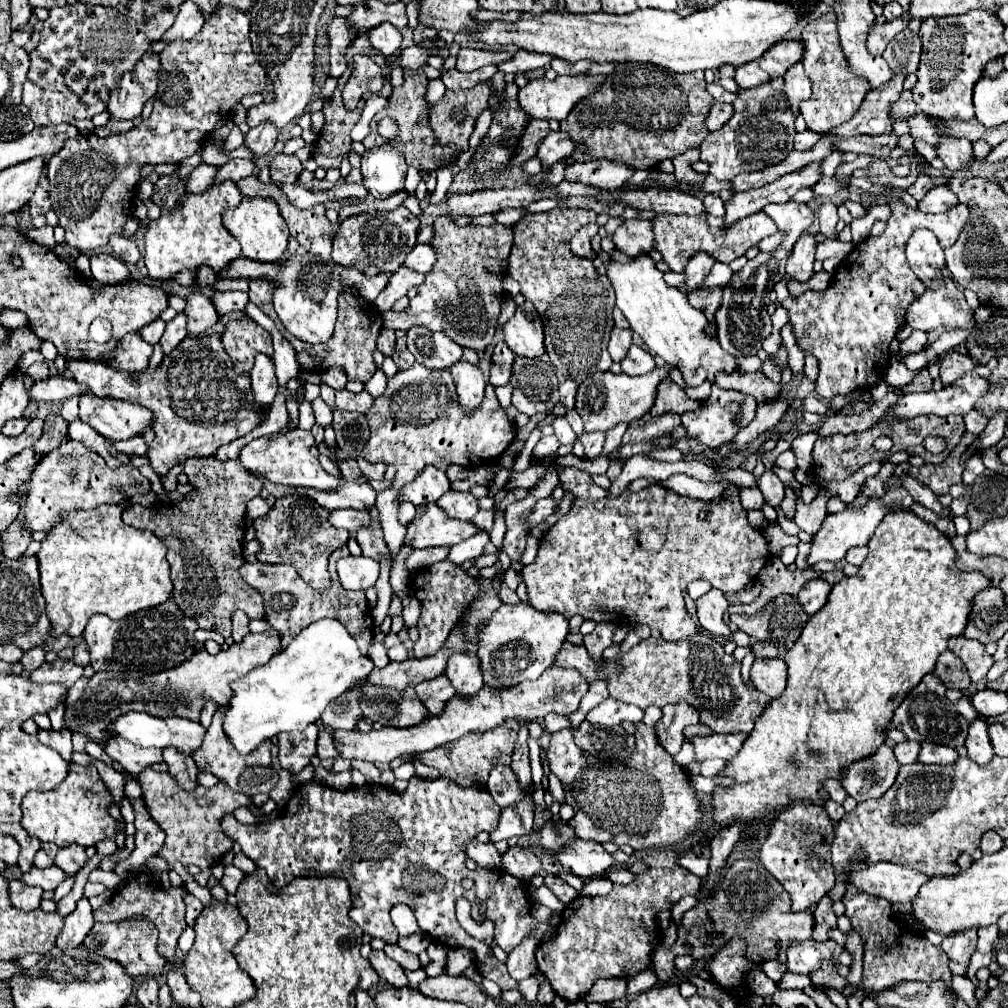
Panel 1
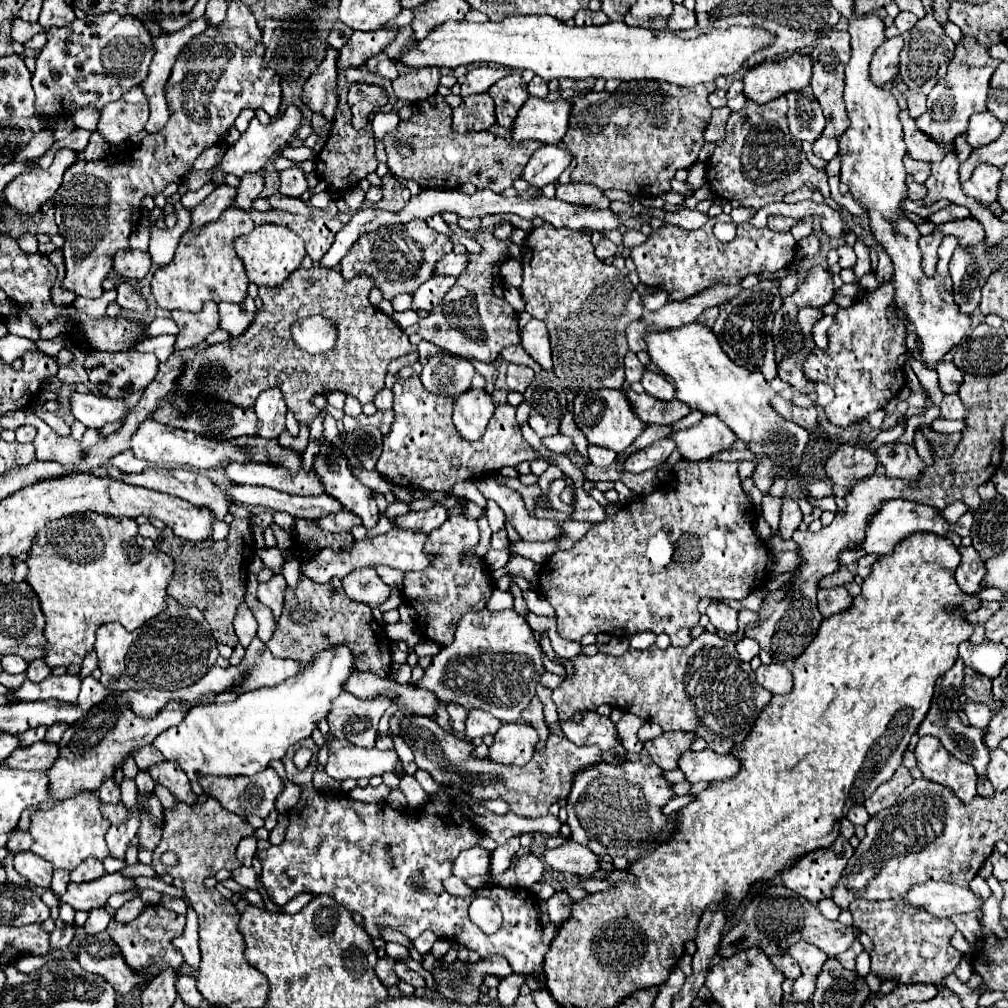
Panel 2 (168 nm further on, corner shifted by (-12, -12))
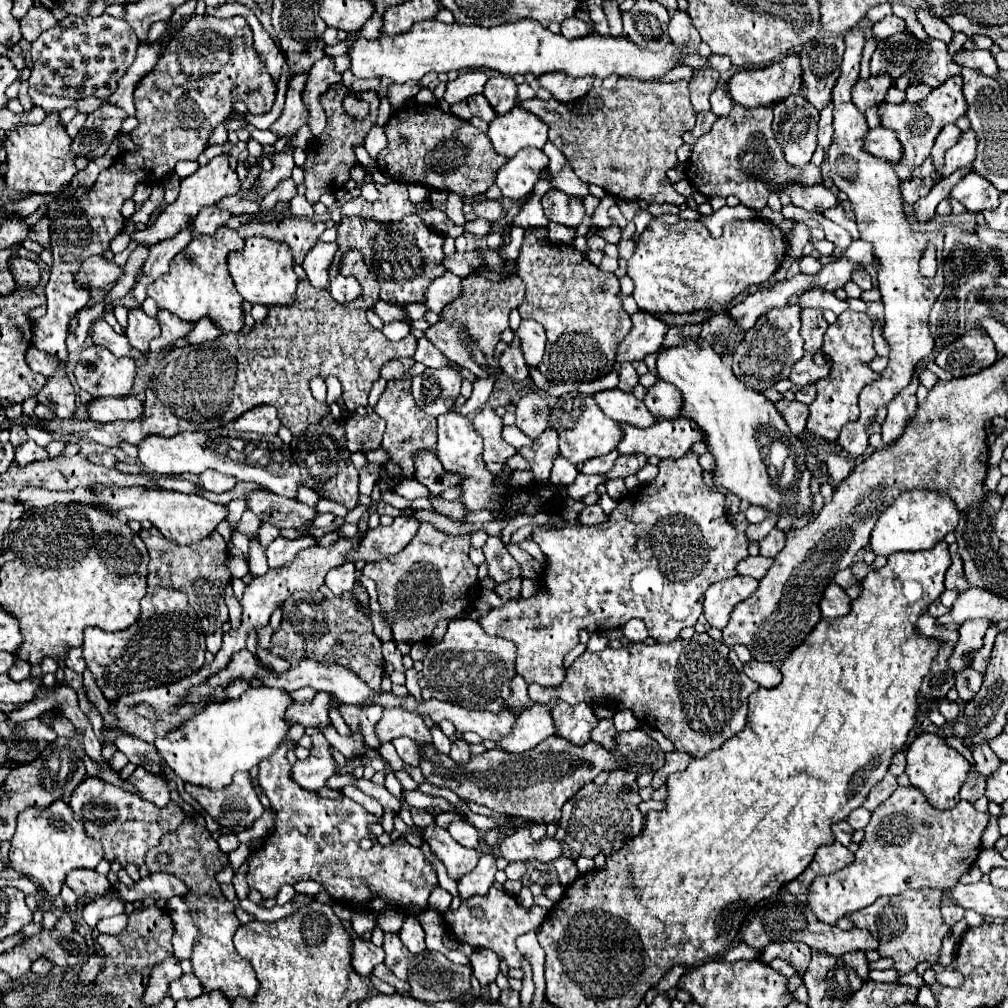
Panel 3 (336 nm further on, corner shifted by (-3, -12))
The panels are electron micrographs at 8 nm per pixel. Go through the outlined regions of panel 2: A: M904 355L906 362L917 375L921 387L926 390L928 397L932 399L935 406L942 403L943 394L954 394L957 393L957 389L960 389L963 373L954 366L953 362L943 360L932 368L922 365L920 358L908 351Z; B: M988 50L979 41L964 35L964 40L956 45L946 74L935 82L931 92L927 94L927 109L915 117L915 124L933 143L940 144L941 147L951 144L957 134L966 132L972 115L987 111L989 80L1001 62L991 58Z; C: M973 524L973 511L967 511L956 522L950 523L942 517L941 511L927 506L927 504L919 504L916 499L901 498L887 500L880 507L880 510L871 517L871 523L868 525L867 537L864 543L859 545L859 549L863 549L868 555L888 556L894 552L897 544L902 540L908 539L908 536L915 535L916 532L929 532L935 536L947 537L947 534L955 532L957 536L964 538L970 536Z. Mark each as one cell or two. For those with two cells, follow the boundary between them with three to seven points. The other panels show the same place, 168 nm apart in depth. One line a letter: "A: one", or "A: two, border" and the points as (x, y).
A: two, border (934, 367), (938, 376), (938, 388), (943, 393)
B: one
C: one

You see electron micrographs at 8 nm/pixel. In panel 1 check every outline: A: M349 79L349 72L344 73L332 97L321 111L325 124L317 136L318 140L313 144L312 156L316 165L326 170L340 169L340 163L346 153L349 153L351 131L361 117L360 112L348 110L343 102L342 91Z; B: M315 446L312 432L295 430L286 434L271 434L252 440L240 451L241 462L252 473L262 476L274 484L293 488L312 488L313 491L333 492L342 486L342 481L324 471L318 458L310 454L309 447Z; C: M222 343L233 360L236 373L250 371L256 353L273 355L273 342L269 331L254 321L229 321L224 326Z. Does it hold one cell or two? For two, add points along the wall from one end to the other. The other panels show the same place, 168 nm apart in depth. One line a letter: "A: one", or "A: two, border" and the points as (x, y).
A: one
B: one
C: one

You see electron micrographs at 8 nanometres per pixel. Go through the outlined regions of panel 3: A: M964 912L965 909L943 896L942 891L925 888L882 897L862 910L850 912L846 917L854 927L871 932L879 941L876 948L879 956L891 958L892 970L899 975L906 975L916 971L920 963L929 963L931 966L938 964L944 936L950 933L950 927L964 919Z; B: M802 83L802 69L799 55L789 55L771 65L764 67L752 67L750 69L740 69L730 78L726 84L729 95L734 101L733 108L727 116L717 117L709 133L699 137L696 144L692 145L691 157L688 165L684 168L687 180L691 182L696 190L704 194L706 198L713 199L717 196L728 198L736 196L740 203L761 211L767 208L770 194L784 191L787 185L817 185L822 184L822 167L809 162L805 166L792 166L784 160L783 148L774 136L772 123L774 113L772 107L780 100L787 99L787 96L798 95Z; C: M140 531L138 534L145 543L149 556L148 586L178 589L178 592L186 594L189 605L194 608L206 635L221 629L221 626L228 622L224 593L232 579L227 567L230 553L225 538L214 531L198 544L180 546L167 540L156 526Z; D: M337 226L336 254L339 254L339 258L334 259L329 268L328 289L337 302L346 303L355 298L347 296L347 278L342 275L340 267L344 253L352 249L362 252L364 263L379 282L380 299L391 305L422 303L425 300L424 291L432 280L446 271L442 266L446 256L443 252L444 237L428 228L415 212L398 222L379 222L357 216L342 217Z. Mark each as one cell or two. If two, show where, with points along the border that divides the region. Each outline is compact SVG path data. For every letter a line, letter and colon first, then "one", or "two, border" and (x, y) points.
A: two, border (943, 896), (939, 910), (942, 919), (950, 926)
B: two, border (734, 103), (736, 102), (745, 107), (771, 107)
C: one
D: one

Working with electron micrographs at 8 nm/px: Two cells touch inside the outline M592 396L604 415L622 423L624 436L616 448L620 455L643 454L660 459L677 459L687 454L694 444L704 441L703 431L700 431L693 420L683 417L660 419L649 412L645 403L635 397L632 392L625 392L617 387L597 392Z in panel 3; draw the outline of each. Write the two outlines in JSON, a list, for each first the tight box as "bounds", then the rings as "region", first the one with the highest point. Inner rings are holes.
[{"bounds":[592,387,660,428],"region":[[[617,387],[597,392],[592,396],[604,415],[619,423],[647,428],[659,422],[660,418],[649,412],[645,403],[632,392],[625,392]]]},{"bounds":[616,418,704,459],"region":[[[688,418],[659,419],[657,424],[639,428],[622,424],[624,436],[616,450],[620,455],[643,454],[660,459],[677,459],[691,446],[704,441],[704,433]]]}]

